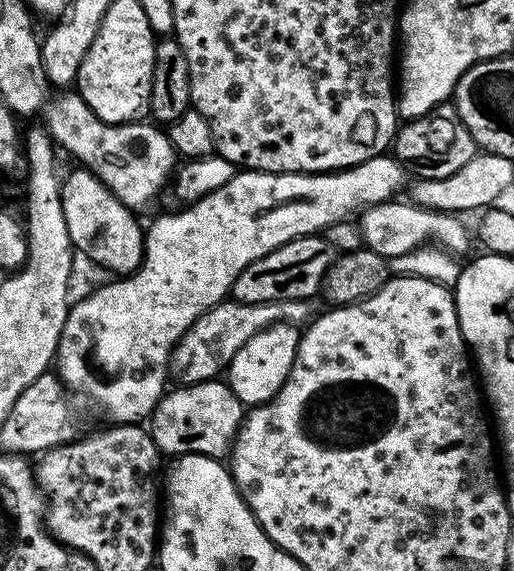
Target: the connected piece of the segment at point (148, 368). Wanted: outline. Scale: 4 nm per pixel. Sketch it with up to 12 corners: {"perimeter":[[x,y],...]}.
{"perimeter":[[389,153],[242,170],[70,306],[57,378],[148,420],[173,347],[249,265],[390,202]]}

